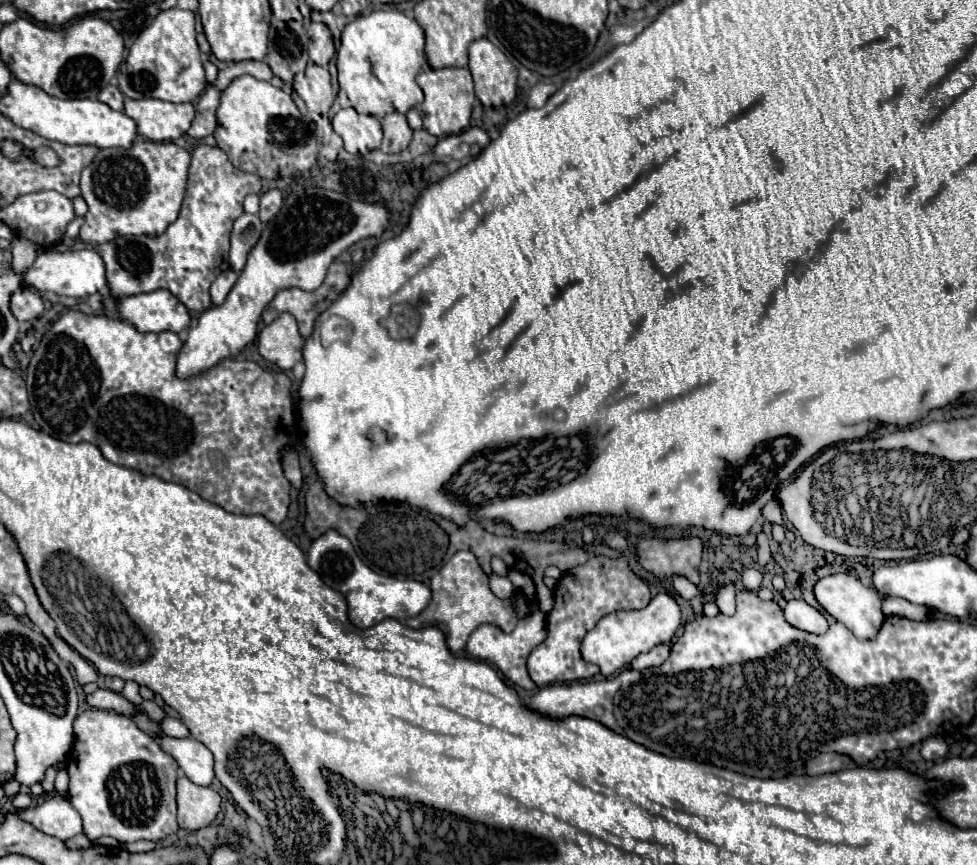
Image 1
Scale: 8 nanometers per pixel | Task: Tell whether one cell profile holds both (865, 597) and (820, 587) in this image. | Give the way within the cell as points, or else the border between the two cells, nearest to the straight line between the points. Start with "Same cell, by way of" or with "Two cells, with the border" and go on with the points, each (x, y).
Same cell, by way of (848, 605)

